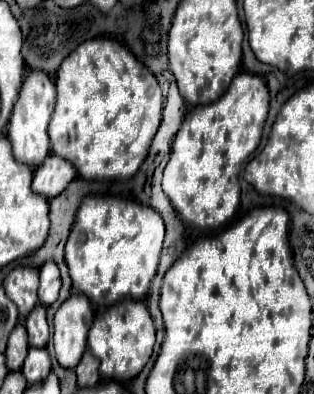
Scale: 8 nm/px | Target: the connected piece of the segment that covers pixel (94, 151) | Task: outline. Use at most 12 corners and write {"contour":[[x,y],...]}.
{"contour":[[89,39],[55,75],[51,153],[131,179],[161,123],[157,77]]}

